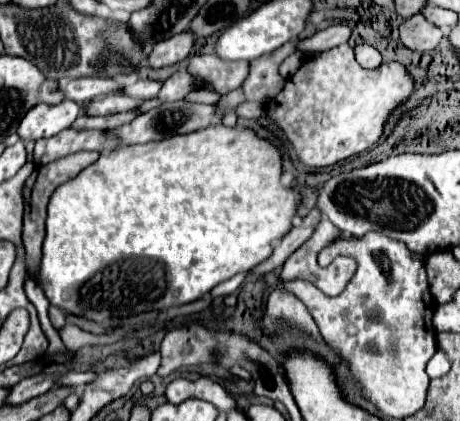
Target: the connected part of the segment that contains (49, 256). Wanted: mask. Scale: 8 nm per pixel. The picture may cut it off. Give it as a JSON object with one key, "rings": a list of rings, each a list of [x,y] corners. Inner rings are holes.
{"rings":[[[223,124],[207,126],[203,130],[181,134],[175,138],[165,138],[159,142],[109,150],[101,154],[97,162],[81,170],[79,176],[65,182],[53,192],[47,204],[47,220],[45,220],[47,234],[43,242],[43,258],[39,264],[37,280],[53,306],[59,306],[59,310],[63,310],[65,314],[81,316],[101,326],[109,326],[109,322],[115,318],[125,320],[145,312],[161,312],[173,306],[195,302],[203,294],[209,294],[217,284],[233,278],[239,272],[249,272],[255,266],[255,262],[263,262],[271,254],[273,244],[289,232],[291,216],[295,216],[299,206],[299,194],[293,192],[291,188],[281,186],[279,176],[281,176],[281,154],[273,144],[257,138],[253,130],[237,130],[227,128]]]}

